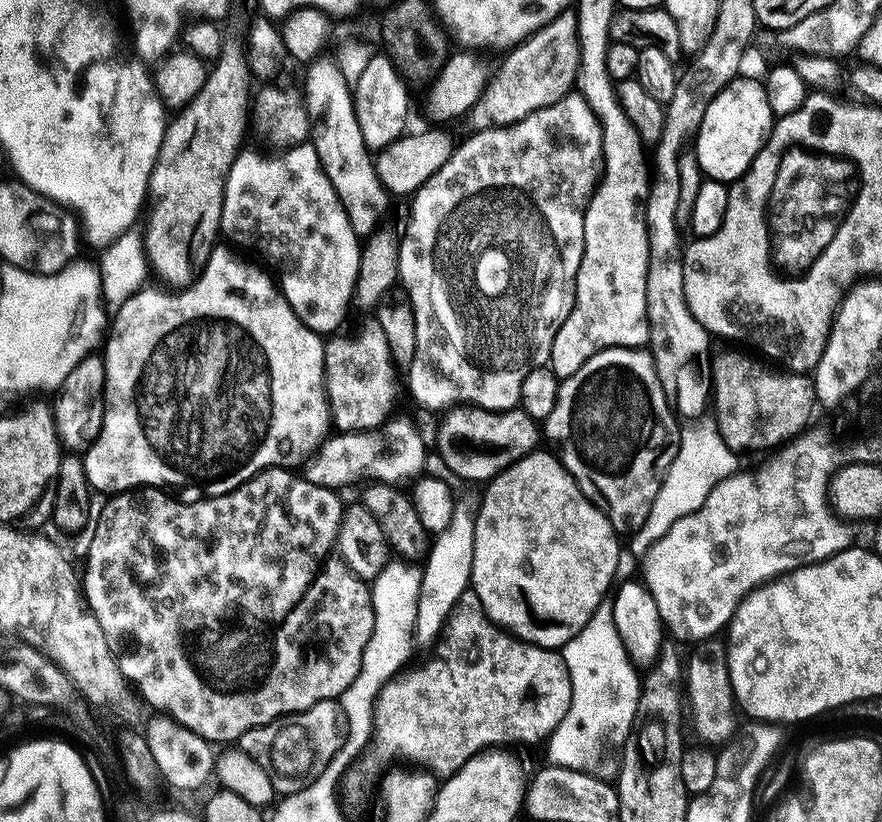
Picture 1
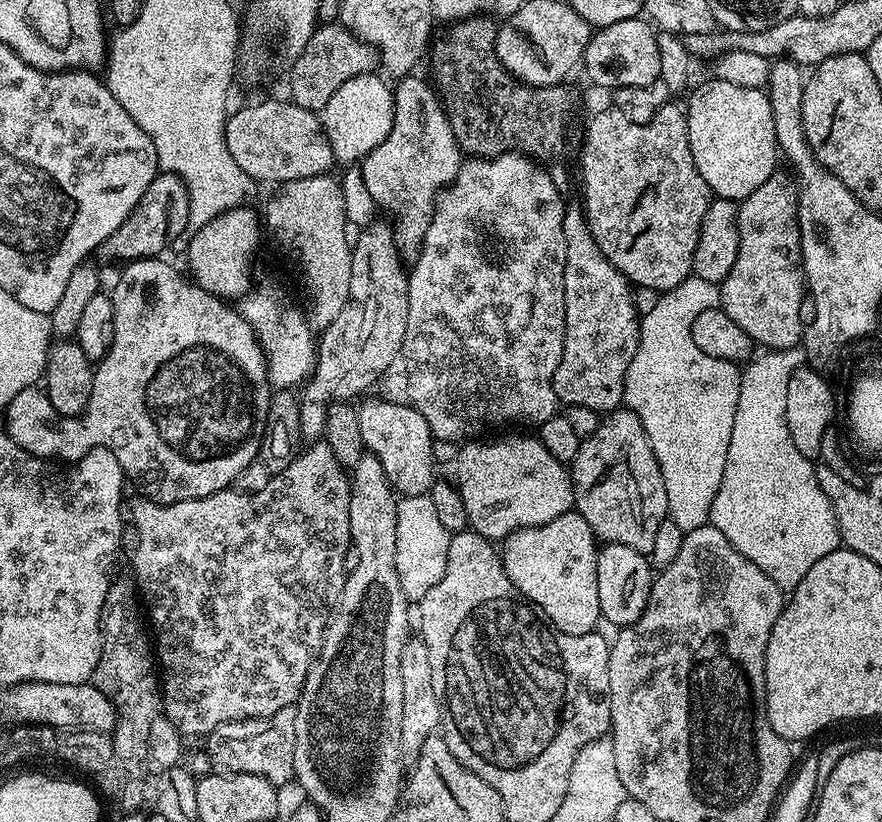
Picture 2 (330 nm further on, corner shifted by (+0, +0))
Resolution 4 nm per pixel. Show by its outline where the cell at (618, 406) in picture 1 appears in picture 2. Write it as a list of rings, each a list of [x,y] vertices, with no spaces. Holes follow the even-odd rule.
[[[613,410],[603,417],[598,426],[598,430],[594,430],[594,434],[583,437],[580,442],[578,454],[570,465],[570,475],[572,478],[572,498],[574,501],[575,511],[580,513],[582,518],[586,518],[586,522],[591,526],[592,532],[601,541],[610,544],[621,544],[622,546],[630,546],[630,550],[638,550],[645,554],[651,553],[654,546],[654,533],[658,530],[658,526],[669,515],[668,499],[666,498],[666,486],[662,478],[662,470],[658,458],[654,454],[654,450],[650,446],[650,438],[646,434],[646,430],[641,426],[638,414],[634,414],[630,410]]]

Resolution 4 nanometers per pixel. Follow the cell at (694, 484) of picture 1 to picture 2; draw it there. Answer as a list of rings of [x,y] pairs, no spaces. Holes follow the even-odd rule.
[[[695,274],[687,276],[678,286],[661,294],[654,310],[640,320],[638,350],[624,379],[623,403],[631,412],[638,414],[641,426],[650,438],[650,446],[662,470],[670,518],[684,533],[698,530],[703,524],[709,523],[712,503],[722,486],[740,393],[741,369],[728,360],[710,358],[702,354],[698,346],[694,346],[694,318],[698,318],[702,310],[710,310],[719,304],[719,287]]]

